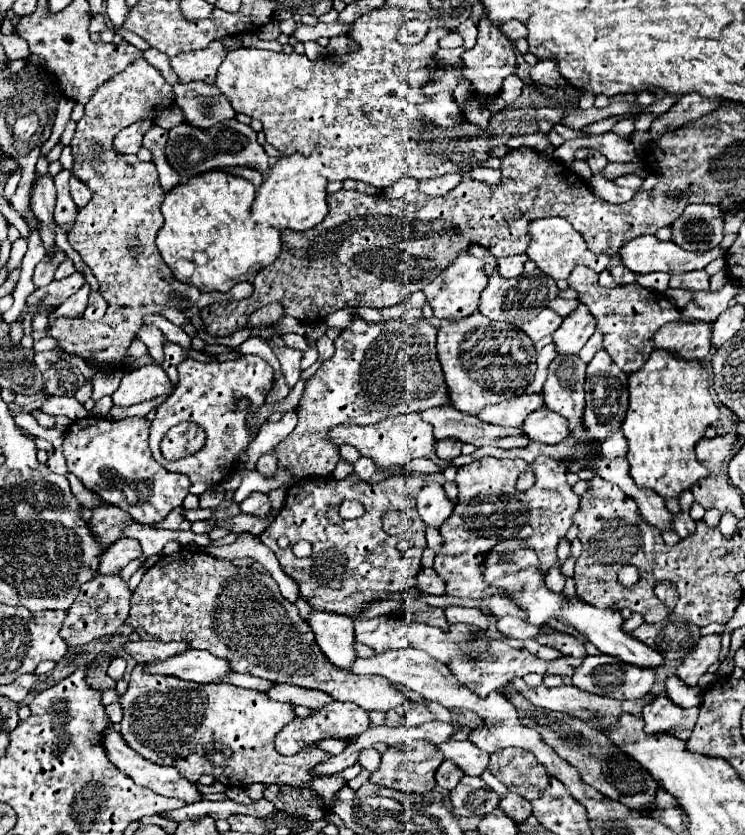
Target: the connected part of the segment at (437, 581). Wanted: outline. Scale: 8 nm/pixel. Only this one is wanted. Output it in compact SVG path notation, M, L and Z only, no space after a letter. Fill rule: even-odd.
M422 567L422 571L418 573L418 577L416 577L416 587L418 587L422 593L432 593L432 595L442 595L442 593L444 593L444 583L442 583L442 579L436 575L434 569L428 569L428 567Z

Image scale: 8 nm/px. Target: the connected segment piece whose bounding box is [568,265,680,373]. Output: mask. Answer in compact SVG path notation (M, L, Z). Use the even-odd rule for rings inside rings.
M580 265L568 277L568 285L578 291L578 299L588 305L592 315L598 319L598 331L604 335L604 351L610 353L612 361L624 371L632 373L644 365L648 355L654 349L654 333L668 321L680 319L680 309L676 309L662 293L644 289L638 283L618 285L606 289L598 283L598 273Z

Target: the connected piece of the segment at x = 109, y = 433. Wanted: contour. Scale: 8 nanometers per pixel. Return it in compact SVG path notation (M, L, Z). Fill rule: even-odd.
M88 415L86 419L74 421L66 429L64 457L66 457L68 471L74 473L84 483L86 489L96 491L106 503L124 509L136 523L156 525L156 523L162 523L172 509L182 505L182 501L190 489L190 479L188 479L188 475L172 473L172 471L164 469L160 463L156 463L156 459L152 457L150 447L148 447L148 431L150 431L150 421L146 417L128 417L122 421L108 421L108 419Z

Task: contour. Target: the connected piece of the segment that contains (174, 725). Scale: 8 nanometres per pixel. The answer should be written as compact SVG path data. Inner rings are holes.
M138 663L130 675L128 691L120 699L124 707L124 719L120 723L120 733L124 741L140 753L144 759L156 765L172 765L188 781L198 781L200 775L208 773L226 787L246 787L250 783L284 783L300 789L310 789L310 783L324 777L314 773L314 767L328 757L330 753L322 751L316 745L304 747L296 755L280 755L274 747L274 737L296 719L294 707L290 703L272 701L262 691L234 687L230 683L220 685L200 685L176 679L174 675L150 675L144 669L144 663Z

